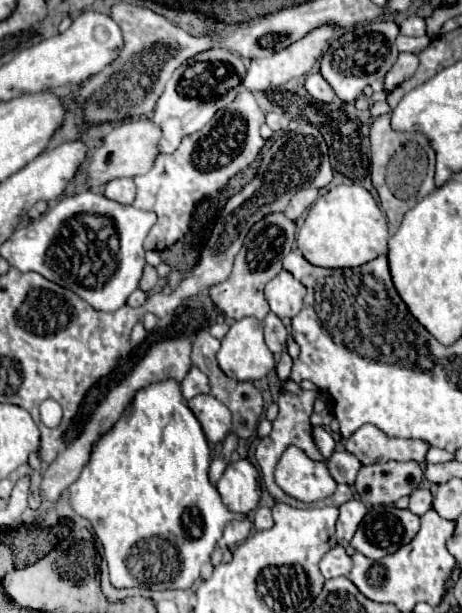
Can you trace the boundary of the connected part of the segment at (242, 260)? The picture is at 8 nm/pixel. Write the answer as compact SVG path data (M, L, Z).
M269 213L261 221L257 221L247 233L243 249L235 257L233 273L223 283L209 289L213 303L221 307L229 319L257 317L263 321L265 315L269 313L263 287L283 269L281 261L293 249L293 241L295 241L295 223L287 219L285 213Z

